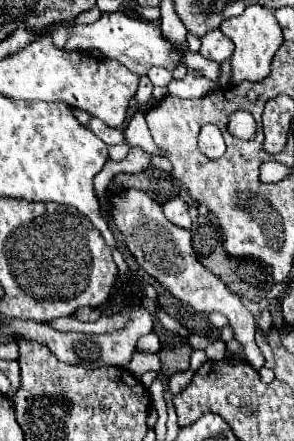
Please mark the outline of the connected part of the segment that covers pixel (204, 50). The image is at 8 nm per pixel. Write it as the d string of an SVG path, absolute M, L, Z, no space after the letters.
M211 30L201 38L201 50L199 54L205 58L211 58L215 62L225 62L233 54L233 42L221 32L221 30Z

